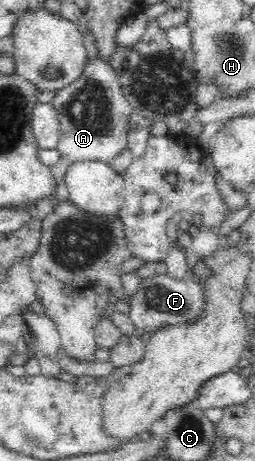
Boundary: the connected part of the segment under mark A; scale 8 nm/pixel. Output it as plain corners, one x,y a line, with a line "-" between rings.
88,58
83,74
75,82
60,88
52,105
61,128
56,149
71,160
109,162
127,146
131,105
123,96
114,68
104,58

